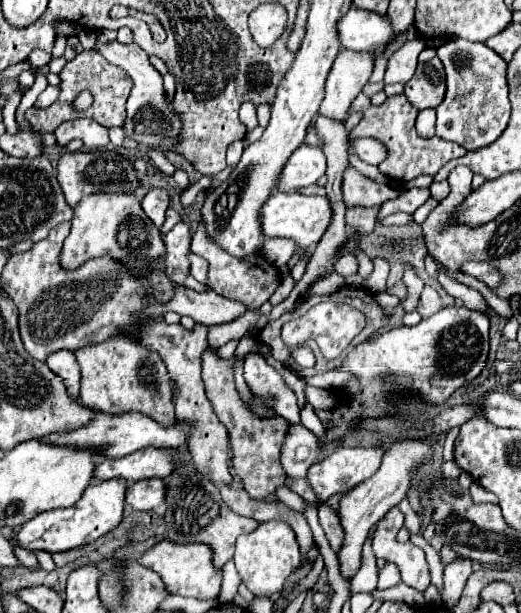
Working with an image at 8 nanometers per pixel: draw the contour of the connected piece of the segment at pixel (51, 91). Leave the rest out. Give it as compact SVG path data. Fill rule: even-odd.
M48 86L40 96L38 96L38 100L36 100L36 106L40 106L40 108L46 108L46 106L50 106L56 98L58 98L58 92L60 92L60 86Z

